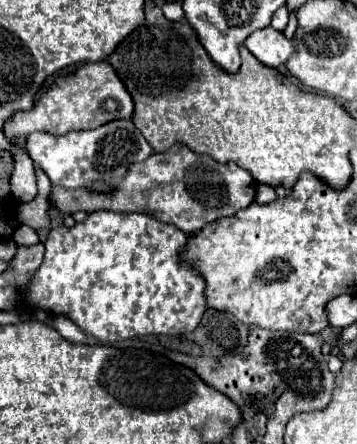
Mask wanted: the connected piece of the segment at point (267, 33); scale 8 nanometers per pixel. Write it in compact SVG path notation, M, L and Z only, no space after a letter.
M270 26L252 32L252 34L246 38L244 46L246 46L262 64L266 64L266 66L270 66L270 68L276 68L276 66L284 64L284 62L292 56L292 52L294 52L292 42L290 42L282 32L270 28Z

